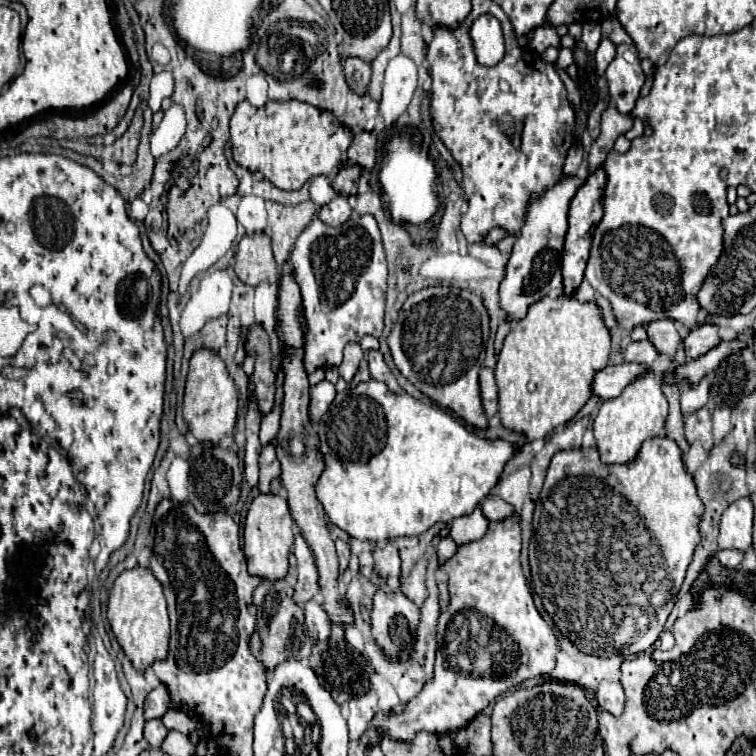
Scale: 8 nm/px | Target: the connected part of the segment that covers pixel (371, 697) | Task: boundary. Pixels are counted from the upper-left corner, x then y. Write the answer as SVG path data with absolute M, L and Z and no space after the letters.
M371 689L351 697L349 719L347 719L351 741L359 741L359 737L367 731L369 723L373 721L375 713L377 713L377 695Z

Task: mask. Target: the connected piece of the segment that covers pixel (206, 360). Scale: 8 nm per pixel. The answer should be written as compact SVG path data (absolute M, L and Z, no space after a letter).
M199 349L191 357L187 385L185 385L183 417L189 425L189 431L197 437L199 443L203 443L203 447L217 445L235 427L235 419L237 419L235 383L233 383L231 375L227 373L225 363L219 359L219 355L209 349Z

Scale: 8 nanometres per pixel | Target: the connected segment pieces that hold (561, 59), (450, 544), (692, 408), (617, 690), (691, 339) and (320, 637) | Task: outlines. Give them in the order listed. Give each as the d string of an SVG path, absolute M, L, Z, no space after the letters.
M562 47L559 50L559 55L555 63L555 66L563 70L566 70L573 63L574 63L573 51L569 48Z
M443 537L439 547L437 547L437 553L439 553L439 563L445 563L453 553L457 551L457 545L451 537Z
M703 379L697 387L681 387L681 413L689 415L705 407L709 401L709 381Z
M601 681L595 693L599 709L609 711L611 715L621 715L625 707L625 693L619 681Z
M703 323L703 325L693 327L693 329L685 335L685 339L683 339L683 349L685 349L685 355L687 355L689 359L697 359L697 357L705 355L705 351L717 347L717 343L721 343L719 333L717 333L717 325Z
M311 599L309 603L305 603L303 611L305 611L305 627L307 627L311 641L313 643L327 641L331 635L331 623L325 611L321 609L321 605L315 599Z

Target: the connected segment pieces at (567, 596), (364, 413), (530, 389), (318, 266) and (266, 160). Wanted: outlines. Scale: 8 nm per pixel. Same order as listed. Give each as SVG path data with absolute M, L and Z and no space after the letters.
M655 437L643 443L637 457L623 465L603 465L599 459L599 451L595 447L591 449L577 449L577 451L559 451L547 469L545 485L539 495L539 501L535 505L533 513L533 537L529 543L529 565L531 565L531 581L535 587L535 593L541 597L545 611L551 615L563 637L567 637L581 653L595 655L595 657L629 657L647 651L663 631L663 625L675 605L675 595L685 579L685 571L691 563L693 549L699 543L699 519L703 515L703 503L697 499L697 485L693 483L693 477L687 473L683 461L681 461L681 449L675 441L667 437Z
M375 379L337 393L317 433L325 457L325 471L317 483L317 499L331 523L355 539L375 543L405 535L421 535L437 521L447 523L455 517L469 515L479 501L489 495L505 463L517 451L509 441L487 441L477 437L439 405L423 403L407 393L395 395L385 383Z
M561 295L559 299L541 299L529 307L525 319L515 323L505 337L497 359L495 381L499 387L499 419L509 431L523 433L527 441L545 439L553 429L571 421L593 395L593 379L607 365L611 347L609 331L603 323L601 309L595 303L577 303L575 297Z
M373 215L351 217L341 227L329 227L319 217L315 217L303 233L297 237L289 257L291 273L295 275L301 295L303 311L307 319L307 337L305 337L305 369L313 373L315 369L327 369L341 365L343 349L347 343L359 343L363 335L381 337L383 317L385 317L385 291L387 291L387 261L381 245L381 233Z
M297 99L269 101L259 109L243 101L231 117L231 147L235 161L249 171L263 171L265 179L285 191L301 189L307 179L327 175L345 163L351 141L351 129L341 125L331 111Z

